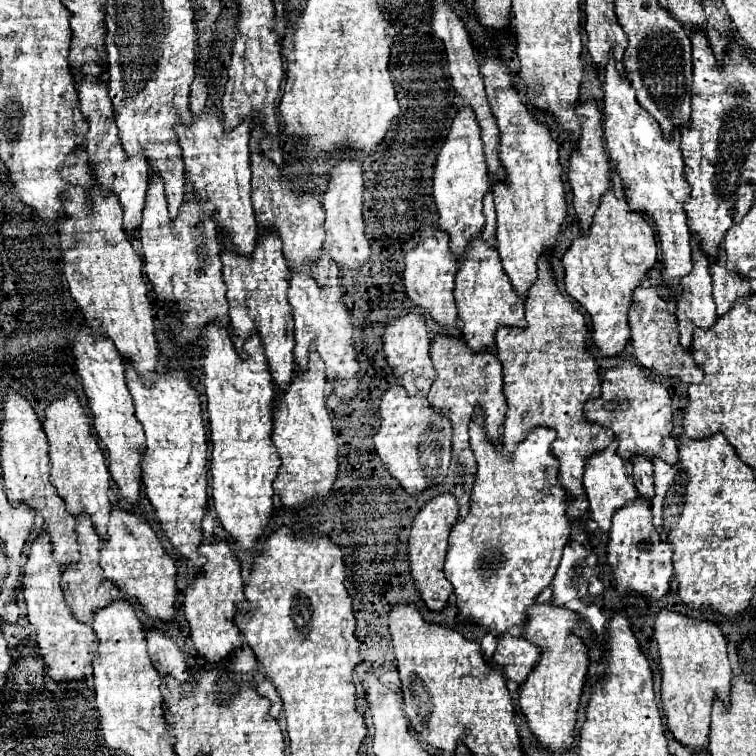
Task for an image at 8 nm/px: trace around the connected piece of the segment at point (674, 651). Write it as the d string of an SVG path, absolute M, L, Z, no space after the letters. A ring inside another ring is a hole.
M669 608L655 614L655 638L659 646L661 668L661 706L667 718L667 728L683 746L701 750L709 742L711 702L719 696L729 702L731 666L727 658L727 640L717 622L687 616Z

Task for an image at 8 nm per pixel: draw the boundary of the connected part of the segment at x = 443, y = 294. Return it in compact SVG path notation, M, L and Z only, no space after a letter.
M427 224L421 230L419 244L405 254L403 284L413 304L427 310L433 316L433 320L439 322L441 326L455 326L457 322L457 306L453 300L455 272L457 272L457 258L449 248L449 234Z

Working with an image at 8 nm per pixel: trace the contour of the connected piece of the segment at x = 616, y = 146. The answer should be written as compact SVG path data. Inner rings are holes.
M609 54L609 62L603 72L603 134L609 158L615 160L619 176L627 188L629 206L645 212L657 222L661 240L661 262L665 284L679 288L679 278L691 272L691 230L687 224L687 212L683 208L689 198L689 182L683 176L685 162L679 150L679 130L673 130L669 138L663 136L661 126L649 112L635 100L633 86L625 76L617 72L615 58Z

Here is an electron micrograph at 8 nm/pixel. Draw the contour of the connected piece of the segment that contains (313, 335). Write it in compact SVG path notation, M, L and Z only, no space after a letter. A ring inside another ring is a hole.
M303 264L299 270L291 270L287 298L293 308L293 320L295 320L295 352L293 352L295 364L301 370L305 370L309 344L315 342L317 352L327 366L329 380L339 382L345 378L355 378L359 372L359 364L357 364L357 356L353 348L353 326L349 320L347 306L341 302L339 286L337 284L319 286L311 274L311 266Z

